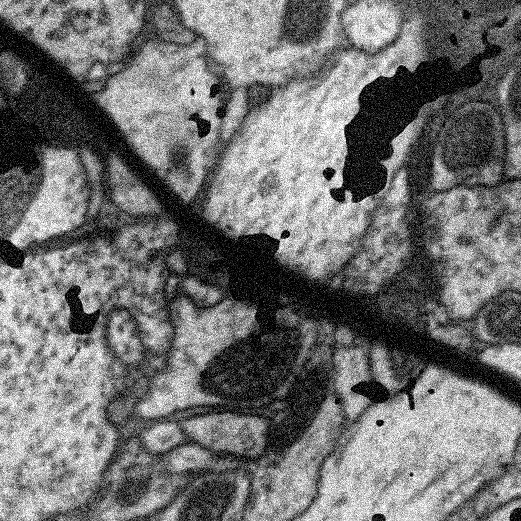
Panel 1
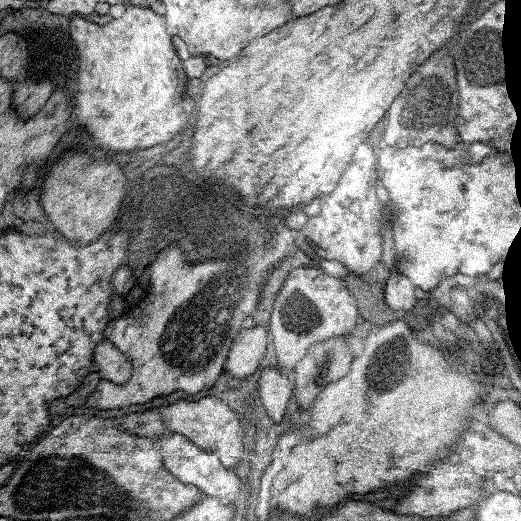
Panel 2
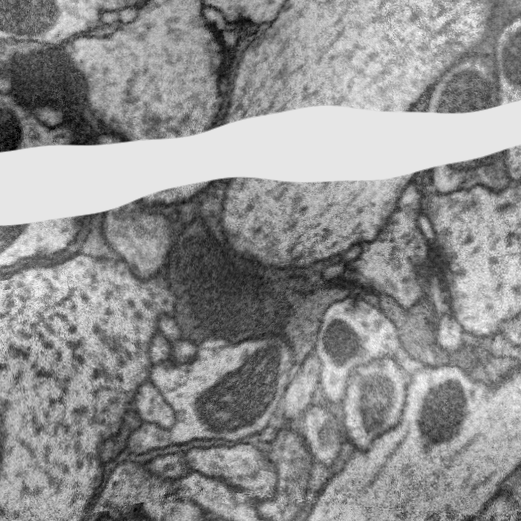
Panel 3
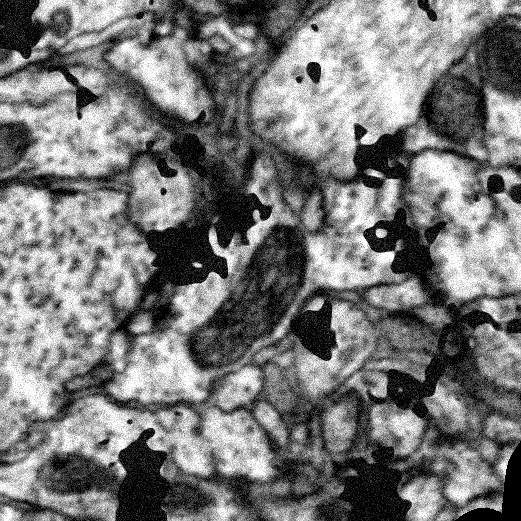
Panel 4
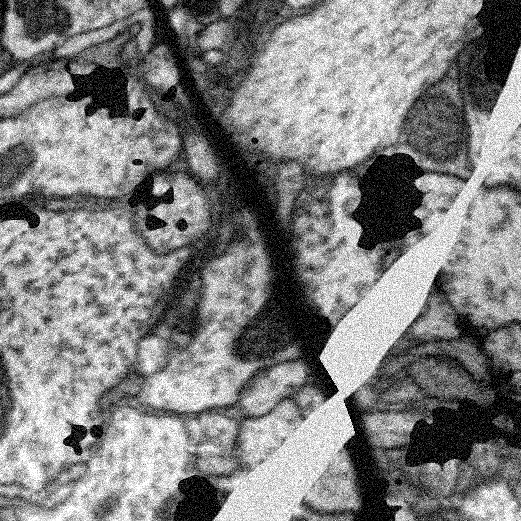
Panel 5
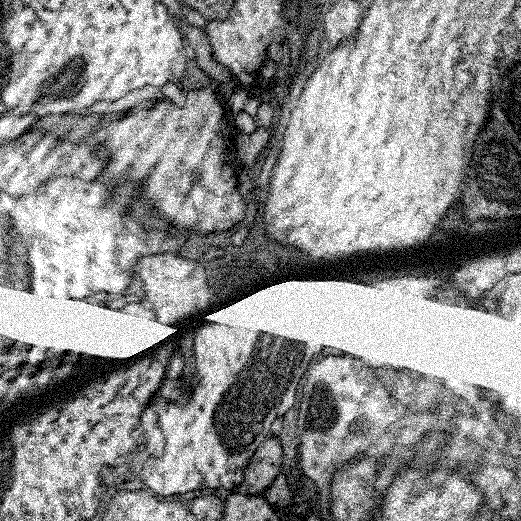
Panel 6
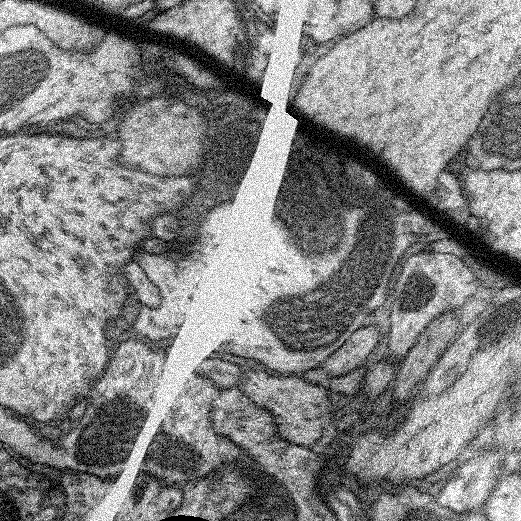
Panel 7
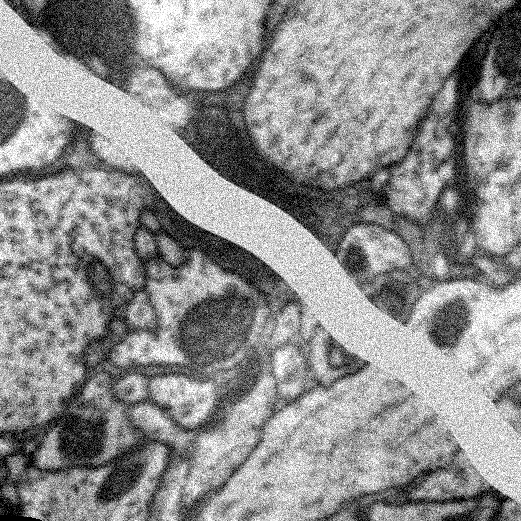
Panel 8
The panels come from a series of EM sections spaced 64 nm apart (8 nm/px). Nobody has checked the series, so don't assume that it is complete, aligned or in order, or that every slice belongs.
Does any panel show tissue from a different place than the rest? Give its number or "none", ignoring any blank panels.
none

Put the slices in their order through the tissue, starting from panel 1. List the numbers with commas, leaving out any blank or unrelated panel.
1, 8, 3, 2, 7, 6, 4, 5

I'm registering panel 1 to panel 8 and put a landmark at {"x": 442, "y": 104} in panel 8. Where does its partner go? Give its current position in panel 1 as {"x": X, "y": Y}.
{"x": 396, "y": 201}

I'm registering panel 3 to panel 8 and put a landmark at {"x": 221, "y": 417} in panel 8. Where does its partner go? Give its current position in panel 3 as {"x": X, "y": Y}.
{"x": 263, "y": 476}

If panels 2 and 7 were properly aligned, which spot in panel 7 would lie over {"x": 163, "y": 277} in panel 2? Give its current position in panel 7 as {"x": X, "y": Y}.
{"x": 212, "y": 238}

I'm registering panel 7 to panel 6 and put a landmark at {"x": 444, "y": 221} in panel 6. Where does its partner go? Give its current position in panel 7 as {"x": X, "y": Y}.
{"x": 449, "y": 169}

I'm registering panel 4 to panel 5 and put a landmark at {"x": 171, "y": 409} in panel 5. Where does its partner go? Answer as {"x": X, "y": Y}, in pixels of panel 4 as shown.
{"x": 144, "y": 401}

